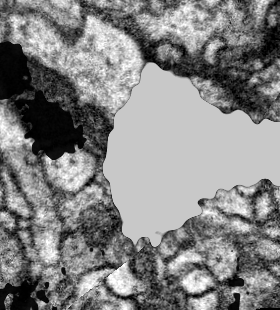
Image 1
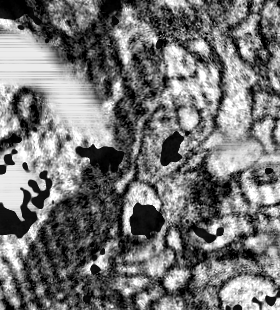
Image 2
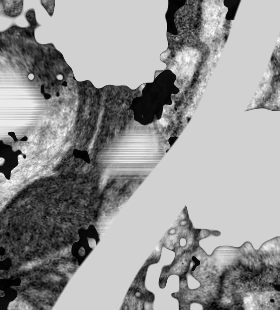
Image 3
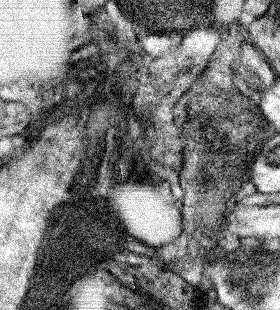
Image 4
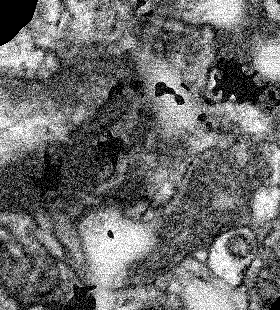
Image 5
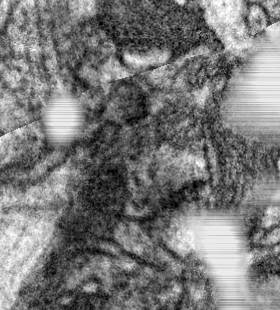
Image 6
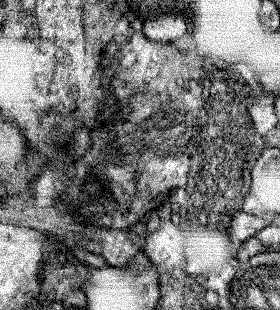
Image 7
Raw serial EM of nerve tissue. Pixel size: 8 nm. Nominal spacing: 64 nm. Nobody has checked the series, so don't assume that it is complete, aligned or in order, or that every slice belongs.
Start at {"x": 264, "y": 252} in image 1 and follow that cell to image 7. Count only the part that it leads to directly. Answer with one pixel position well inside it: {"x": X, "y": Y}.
{"x": 269, "y": 17}

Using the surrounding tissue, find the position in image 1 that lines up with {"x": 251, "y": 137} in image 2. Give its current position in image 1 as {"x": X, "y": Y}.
{"x": 186, "y": 242}

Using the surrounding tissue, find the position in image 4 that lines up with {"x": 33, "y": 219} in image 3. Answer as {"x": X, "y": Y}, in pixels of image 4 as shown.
{"x": 72, "y": 247}

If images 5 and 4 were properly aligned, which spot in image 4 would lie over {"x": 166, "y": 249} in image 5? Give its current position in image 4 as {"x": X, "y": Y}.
{"x": 214, "y": 207}

